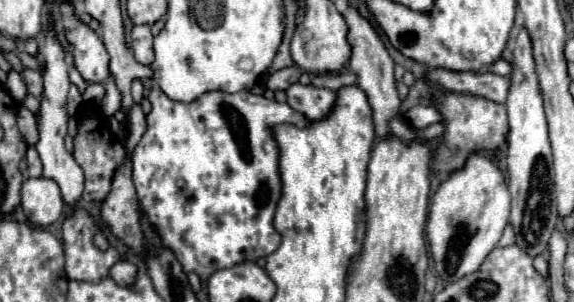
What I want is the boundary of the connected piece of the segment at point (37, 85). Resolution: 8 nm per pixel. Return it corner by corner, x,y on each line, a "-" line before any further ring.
25,67
21,75
23,75
25,83
27,83
27,91
31,95
35,95
35,97
41,97
41,93
43,93
43,79
41,79
39,71
33,71
33,69

